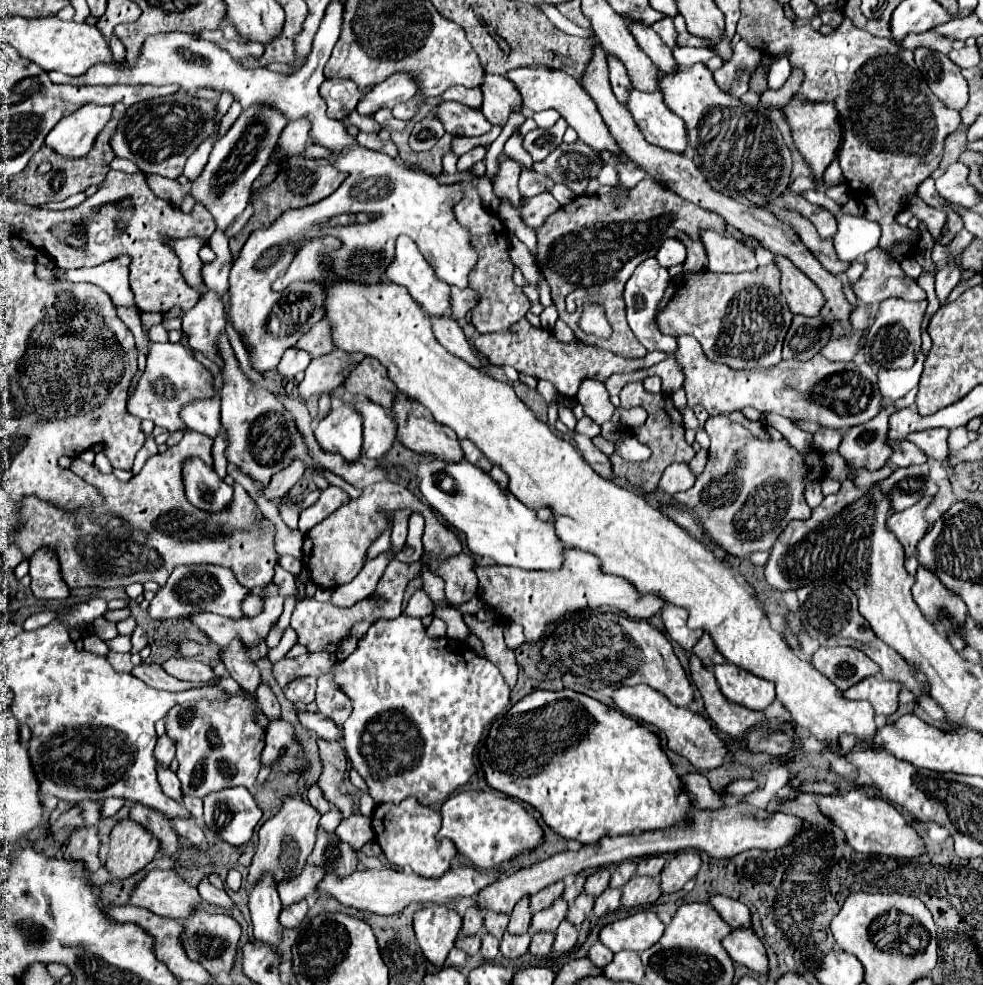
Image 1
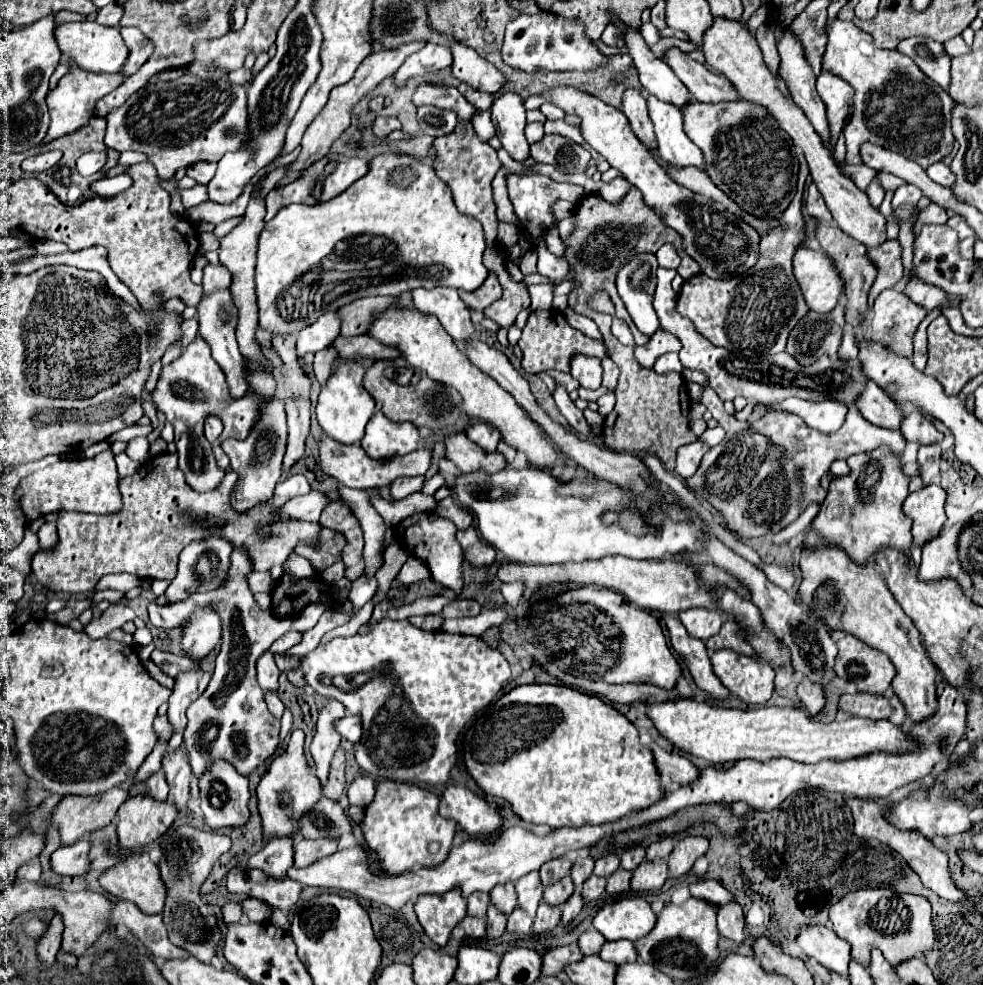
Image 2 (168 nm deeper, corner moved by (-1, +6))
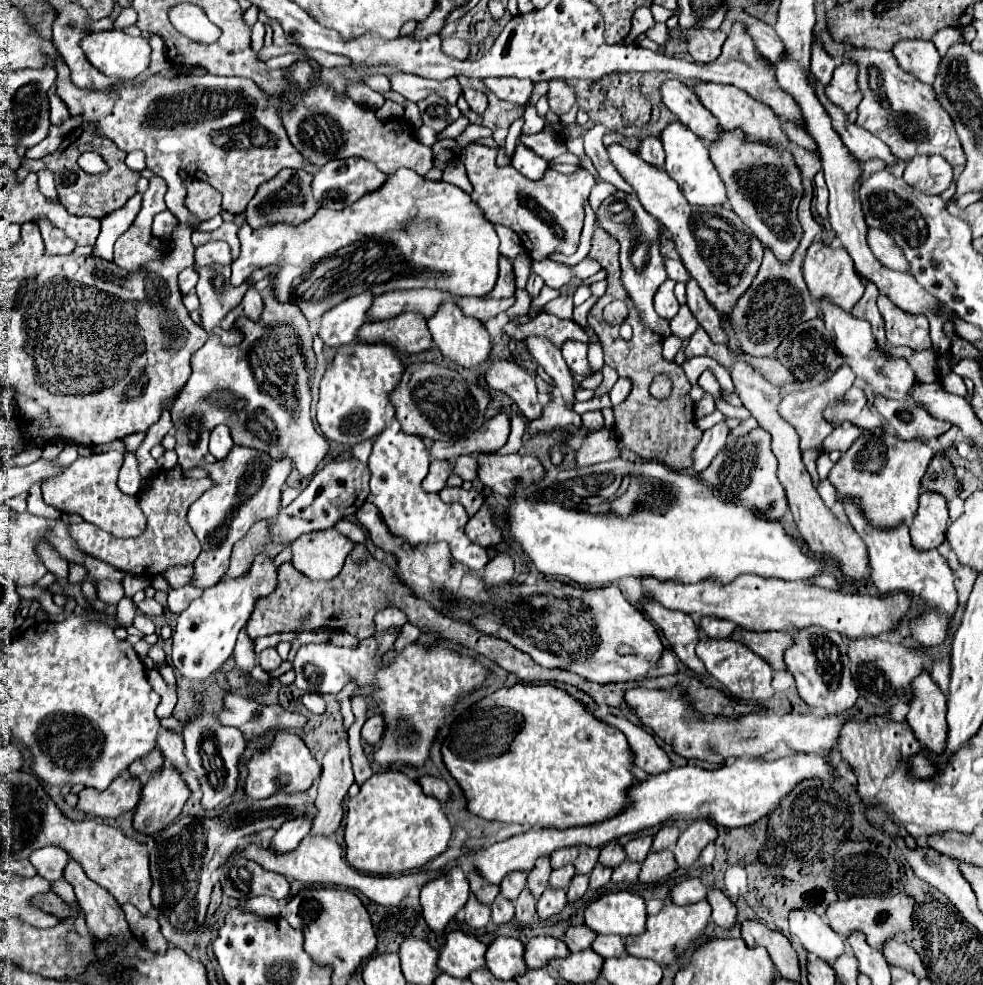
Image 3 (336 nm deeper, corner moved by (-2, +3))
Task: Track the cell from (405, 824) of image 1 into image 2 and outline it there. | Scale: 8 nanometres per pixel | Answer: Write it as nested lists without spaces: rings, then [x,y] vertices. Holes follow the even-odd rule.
[[[376,783],[376,797],[364,809],[366,817],[362,823],[362,831],[368,847],[378,853],[378,861],[384,871],[396,875],[414,867],[438,865],[438,861],[442,861],[442,857],[450,853],[456,825],[454,821],[440,817],[438,805],[440,799],[432,791],[414,783]]]

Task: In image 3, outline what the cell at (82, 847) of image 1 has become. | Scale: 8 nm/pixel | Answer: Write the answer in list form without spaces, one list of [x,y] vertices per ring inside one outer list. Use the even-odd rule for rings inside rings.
[[[49,846],[49,848],[35,850],[29,856],[29,860],[37,868],[39,876],[53,882],[53,880],[63,880],[63,870],[65,870],[65,866],[69,862],[69,854],[63,852],[57,846]]]

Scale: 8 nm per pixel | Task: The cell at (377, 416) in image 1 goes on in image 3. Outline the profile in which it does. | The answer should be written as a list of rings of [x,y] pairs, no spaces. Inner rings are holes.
[[[397,420],[391,422],[389,428],[381,432],[381,436],[373,444],[373,452],[369,456],[371,468],[371,492],[369,502],[375,504],[391,532],[409,540],[409,544],[417,546],[421,542],[447,542],[455,562],[465,564],[471,570],[483,570],[489,562],[487,548],[471,542],[465,536],[465,524],[469,520],[467,510],[455,502],[447,504],[439,498],[439,492],[425,492],[421,482],[429,472],[429,452],[419,436],[409,436],[401,430]]]

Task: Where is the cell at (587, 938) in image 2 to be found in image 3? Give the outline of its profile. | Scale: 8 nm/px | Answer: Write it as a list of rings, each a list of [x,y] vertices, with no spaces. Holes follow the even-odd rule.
[[[581,924],[581,926],[569,926],[565,930],[565,934],[563,934],[563,940],[565,940],[565,944],[567,944],[567,948],[571,952],[579,952],[583,948],[589,948],[593,944],[595,936],[597,934],[591,932],[591,928],[587,928],[585,924]]]

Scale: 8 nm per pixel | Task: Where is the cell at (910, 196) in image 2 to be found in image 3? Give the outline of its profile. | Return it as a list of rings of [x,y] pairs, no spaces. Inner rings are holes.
[[[913,156],[903,172],[903,180],[925,194],[941,194],[953,180],[953,168],[943,156]]]

